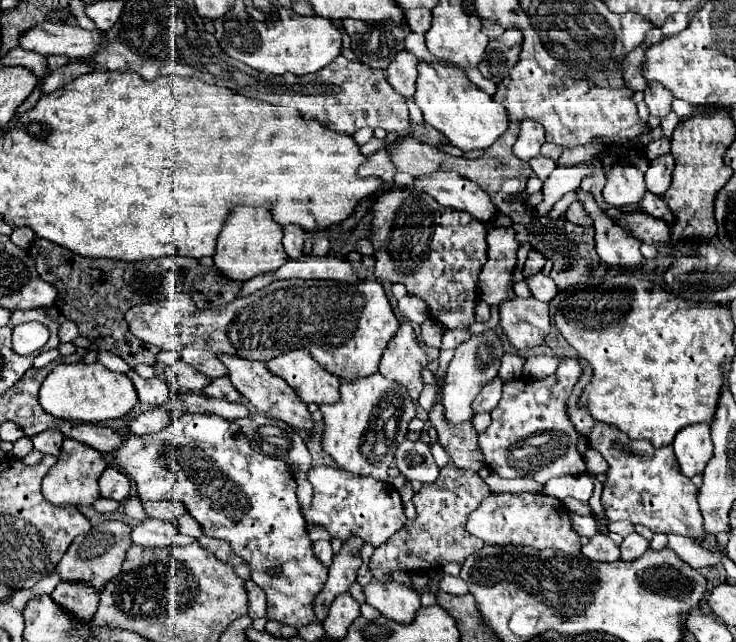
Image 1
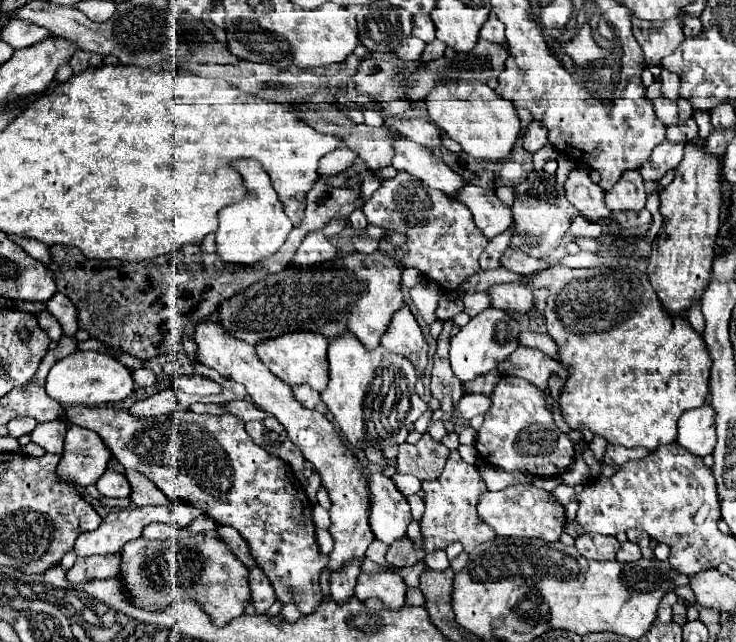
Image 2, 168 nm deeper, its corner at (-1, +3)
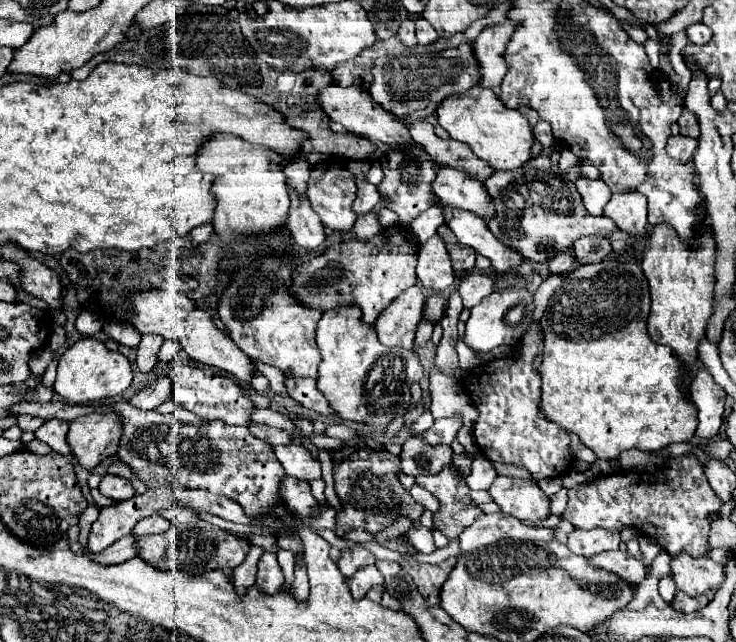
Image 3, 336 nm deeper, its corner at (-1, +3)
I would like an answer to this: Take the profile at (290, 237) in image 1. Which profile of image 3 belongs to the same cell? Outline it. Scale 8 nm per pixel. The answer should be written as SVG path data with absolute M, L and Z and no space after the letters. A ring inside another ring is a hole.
M298 155L292 163L288 163L288 165L284 167L288 185L294 187L302 197L306 195L306 181L308 181L310 169L312 169L312 165L308 163L308 159L306 159L304 155Z

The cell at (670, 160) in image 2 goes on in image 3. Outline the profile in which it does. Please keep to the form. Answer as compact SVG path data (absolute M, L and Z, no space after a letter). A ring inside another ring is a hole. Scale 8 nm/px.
M672 135L666 145L668 155L678 161L688 161L692 157L694 149L696 149L696 139L684 137L684 135Z

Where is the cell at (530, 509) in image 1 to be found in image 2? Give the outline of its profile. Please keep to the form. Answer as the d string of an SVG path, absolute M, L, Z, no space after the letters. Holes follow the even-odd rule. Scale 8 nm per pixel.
M512 485L494 493L486 491L484 495L480 495L476 511L480 521L490 525L496 535L502 537L538 537L542 541L558 541L566 525L564 507L552 493L534 485Z

